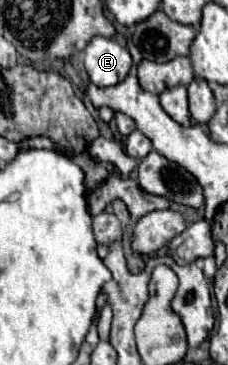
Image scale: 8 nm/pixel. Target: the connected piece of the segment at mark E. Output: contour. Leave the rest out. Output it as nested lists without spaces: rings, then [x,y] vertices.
[[[95,36],[85,48],[85,70],[89,80],[99,86],[115,86],[119,84],[133,64],[131,54],[125,46],[121,46],[115,38]]]

